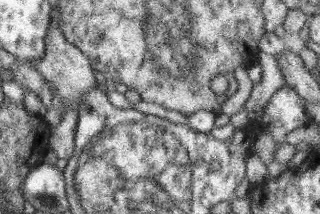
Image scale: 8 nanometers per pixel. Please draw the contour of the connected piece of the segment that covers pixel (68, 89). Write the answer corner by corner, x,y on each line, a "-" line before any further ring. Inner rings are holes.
54,25
48,27
45,37
45,55
41,60
31,62
32,67
38,70
46,81
50,81
56,87
54,92
57,93
55,95
52,94
52,107
48,109
43,118
50,128
54,128
58,123
62,122
65,108
77,110
77,104
79,104
81,96
86,91
98,87
88,55
82,53
76,46
66,40
61,27
54,27

